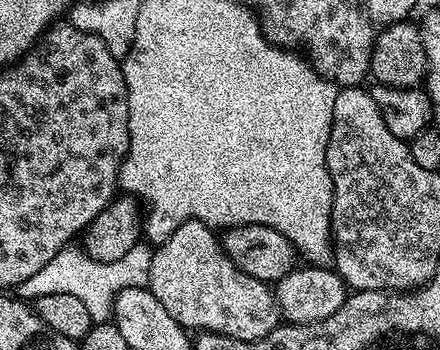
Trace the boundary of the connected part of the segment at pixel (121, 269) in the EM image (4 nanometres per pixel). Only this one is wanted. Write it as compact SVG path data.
M141 242L129 253L122 254L117 261L98 262L81 249L74 248L64 248L26 282L18 284L17 295L24 300L35 300L43 294L71 294L74 298L81 299L82 306L89 311L93 323L107 323L113 315L117 293L124 288L141 288L147 285L153 249Z

